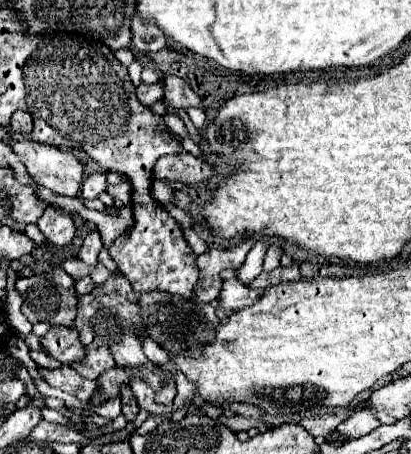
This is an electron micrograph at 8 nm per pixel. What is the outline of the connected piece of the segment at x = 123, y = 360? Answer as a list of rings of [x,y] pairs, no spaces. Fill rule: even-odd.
[[[129,330],[125,332],[123,340],[119,344],[113,344],[111,346],[111,352],[113,352],[113,358],[115,358],[115,364],[121,366],[121,368],[155,368],[153,362],[149,362],[141,350],[141,342],[137,338],[133,338],[133,334],[129,334]]]

